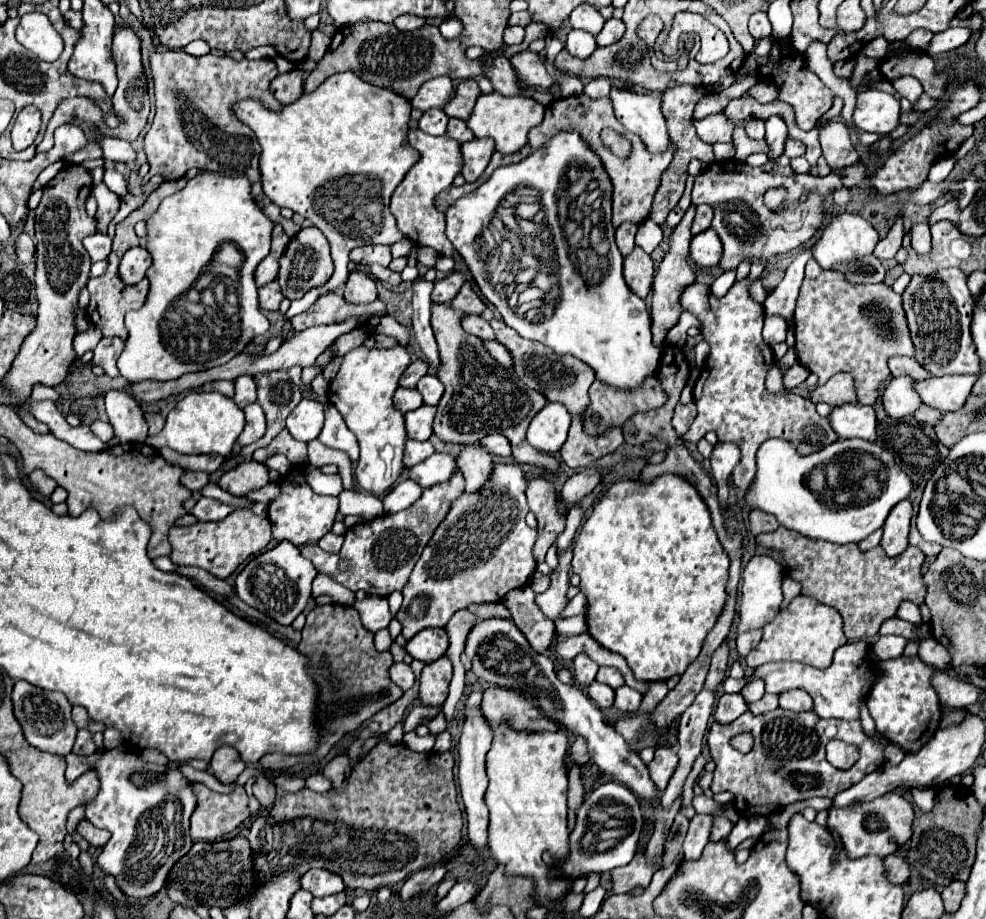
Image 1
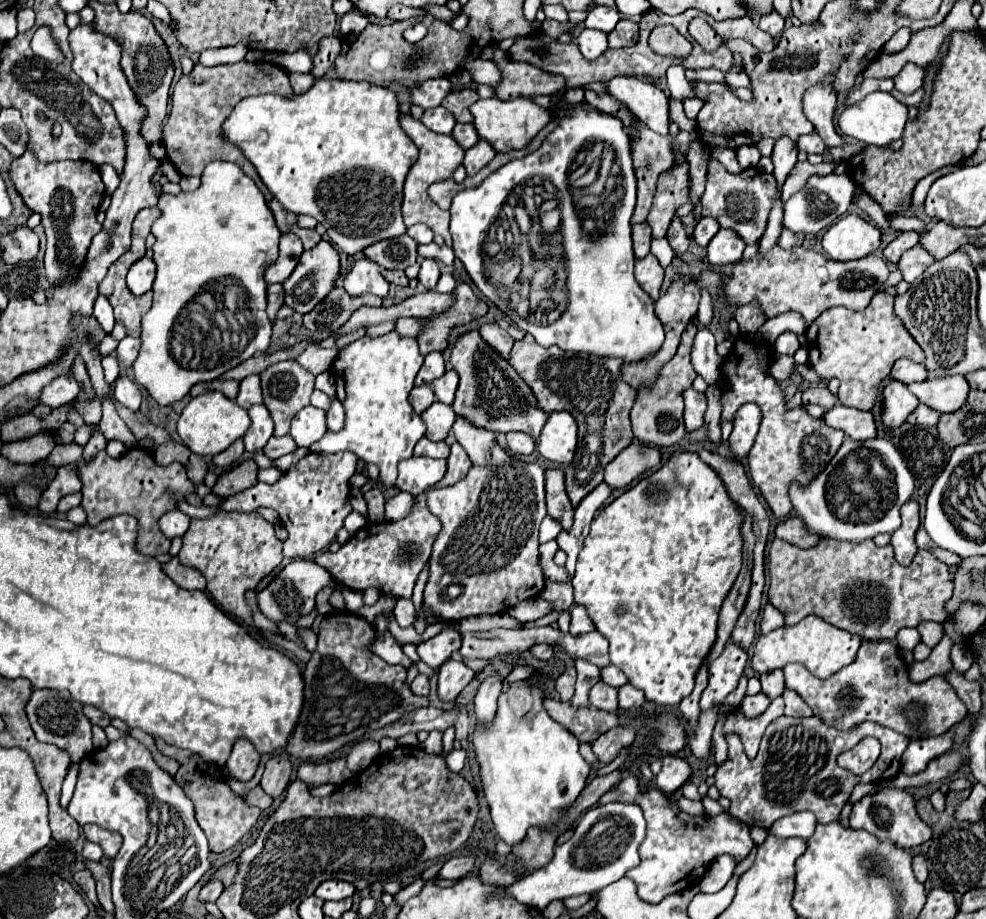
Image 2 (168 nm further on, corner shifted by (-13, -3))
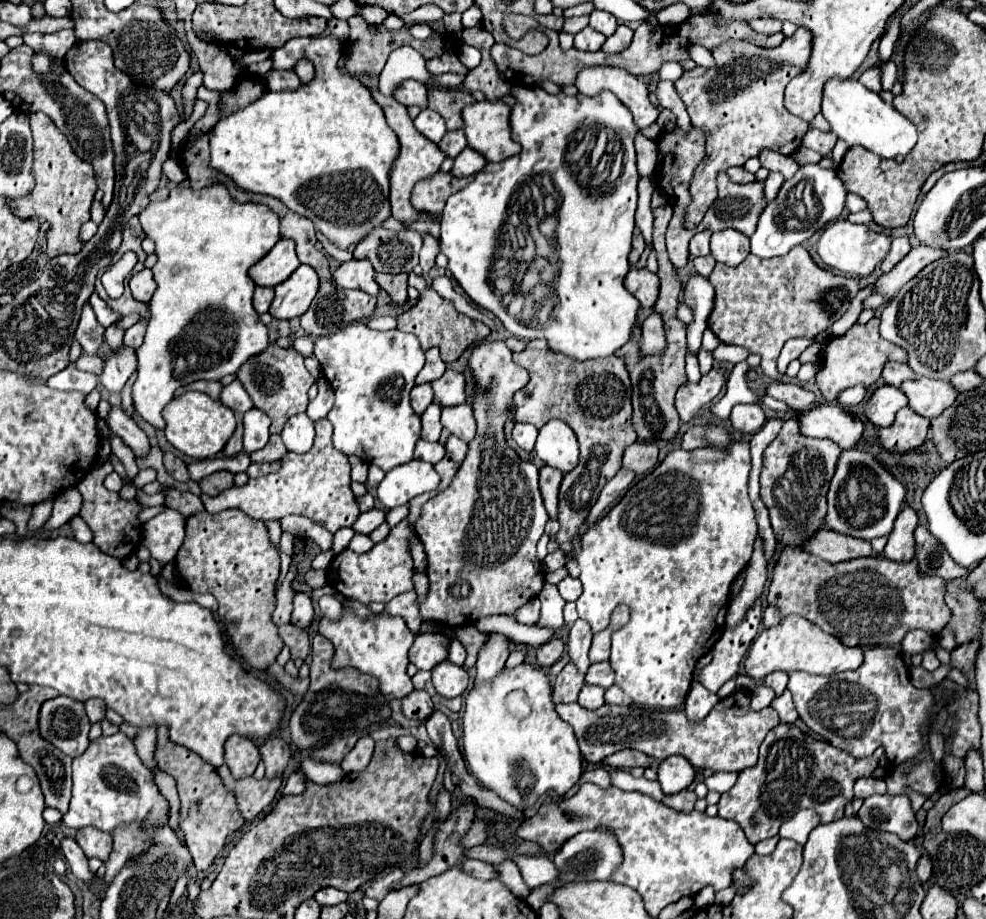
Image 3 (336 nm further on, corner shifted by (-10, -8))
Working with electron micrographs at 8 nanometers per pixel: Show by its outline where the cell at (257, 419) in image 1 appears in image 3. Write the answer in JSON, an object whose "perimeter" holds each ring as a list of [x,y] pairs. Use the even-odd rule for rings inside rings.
{"perimeter":[[[251,409],[245,413],[243,417],[243,425],[245,425],[245,453],[253,453],[257,449],[261,449],[263,445],[267,445],[269,441],[269,417],[259,411],[259,409]]]}

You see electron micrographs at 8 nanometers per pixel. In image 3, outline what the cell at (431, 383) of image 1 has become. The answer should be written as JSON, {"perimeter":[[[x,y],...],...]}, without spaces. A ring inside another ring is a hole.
{"perimeter":[[[445,371],[437,381],[431,383],[435,391],[435,401],[439,405],[451,407],[451,405],[461,405],[467,401],[465,395],[465,375],[457,371]]]}

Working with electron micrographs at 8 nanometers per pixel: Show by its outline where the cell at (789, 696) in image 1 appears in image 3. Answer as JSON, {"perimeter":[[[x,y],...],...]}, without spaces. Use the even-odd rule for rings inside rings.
{"perimeter":[[[783,691],[783,695],[779,695],[779,697],[775,697],[773,699],[773,703],[771,703],[771,707],[779,713],[779,717],[781,717],[781,721],[783,723],[795,723],[797,719],[799,719],[799,715],[797,715],[797,711],[795,711],[795,705],[793,705],[793,699],[791,699],[791,693],[789,691]]]}

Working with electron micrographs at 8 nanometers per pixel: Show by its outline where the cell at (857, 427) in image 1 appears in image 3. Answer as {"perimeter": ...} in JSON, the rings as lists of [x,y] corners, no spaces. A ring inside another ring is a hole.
{"perimeter":[[[819,405],[799,415],[799,433],[805,437],[831,439],[841,449],[853,449],[863,433],[863,423],[839,405]]]}

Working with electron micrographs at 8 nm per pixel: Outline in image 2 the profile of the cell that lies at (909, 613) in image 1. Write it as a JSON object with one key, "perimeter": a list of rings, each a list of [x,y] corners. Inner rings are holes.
{"perimeter":[[[920,622],[918,632],[922,634],[922,642],[928,644],[930,648],[934,648],[938,644],[938,640],[942,638],[942,624],[938,624],[938,622]]]}

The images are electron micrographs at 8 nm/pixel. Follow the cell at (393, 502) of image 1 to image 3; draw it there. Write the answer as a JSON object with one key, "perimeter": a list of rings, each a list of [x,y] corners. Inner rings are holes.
{"perimeter":[[[371,509],[367,513],[361,513],[357,517],[357,521],[353,523],[353,531],[361,533],[361,535],[369,535],[375,527],[379,527],[385,521],[385,513],[379,509]]]}

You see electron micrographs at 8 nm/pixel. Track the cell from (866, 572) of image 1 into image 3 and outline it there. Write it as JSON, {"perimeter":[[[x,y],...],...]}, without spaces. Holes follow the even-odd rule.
{"perimeter":[[[785,547],[773,569],[773,579],[767,591],[769,605],[775,605],[781,617],[801,615],[821,627],[825,633],[835,635],[843,645],[849,647],[875,647],[875,645],[897,645],[913,629],[923,629],[937,635],[949,621],[951,609],[945,605],[945,581],[937,577],[925,577],[917,569],[917,561],[895,563],[885,557],[859,557],[843,563],[827,563],[811,553],[795,547]]]}

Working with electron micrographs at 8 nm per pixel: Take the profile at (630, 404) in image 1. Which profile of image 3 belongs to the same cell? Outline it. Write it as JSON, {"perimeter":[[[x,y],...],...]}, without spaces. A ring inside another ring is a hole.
{"perimeter":[[[651,313],[643,321],[643,337],[641,337],[641,351],[643,355],[657,355],[665,347],[665,331],[663,331],[663,321],[659,315]]]}

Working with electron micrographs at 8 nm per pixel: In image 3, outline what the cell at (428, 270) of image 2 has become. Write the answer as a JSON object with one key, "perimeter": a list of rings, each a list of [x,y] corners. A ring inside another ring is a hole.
{"perimeter":[[[431,233],[423,235],[423,247],[421,247],[421,255],[419,255],[419,265],[423,269],[423,275],[427,275],[429,269],[435,265],[437,253],[439,253],[439,241]]]}

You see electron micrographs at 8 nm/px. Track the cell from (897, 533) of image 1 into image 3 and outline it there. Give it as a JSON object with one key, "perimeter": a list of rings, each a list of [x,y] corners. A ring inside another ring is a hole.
{"perimeter":[[[905,507],[895,519],[895,527],[889,535],[883,555],[891,561],[911,561],[915,555],[915,539],[913,539],[915,527],[917,513],[911,507]]]}

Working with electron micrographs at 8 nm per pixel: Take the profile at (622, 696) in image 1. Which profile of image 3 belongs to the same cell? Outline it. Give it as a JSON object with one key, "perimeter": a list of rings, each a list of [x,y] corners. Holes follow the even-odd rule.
{"perimeter":[[[613,685],[613,687],[609,687],[605,691],[605,703],[607,705],[629,705],[631,699],[623,693],[623,689],[619,689],[617,685]]]}

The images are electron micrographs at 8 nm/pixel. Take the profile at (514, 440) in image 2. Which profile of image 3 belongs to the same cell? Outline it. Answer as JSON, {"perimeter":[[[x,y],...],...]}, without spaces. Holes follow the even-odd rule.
{"perimeter":[[[515,423],[513,439],[517,441],[517,445],[521,449],[533,451],[533,445],[535,445],[535,439],[537,439],[537,427],[529,425],[529,423]]]}

